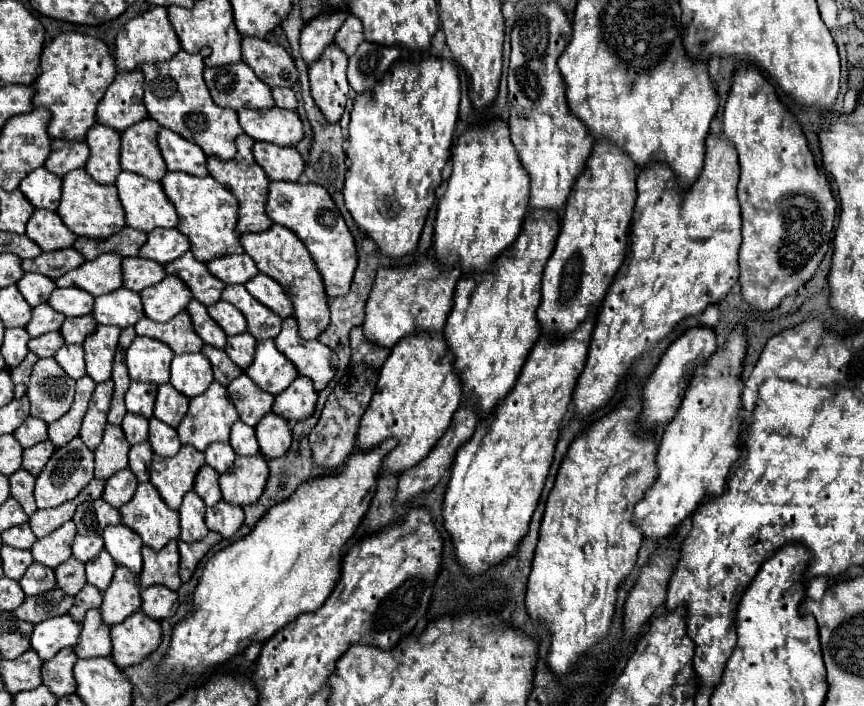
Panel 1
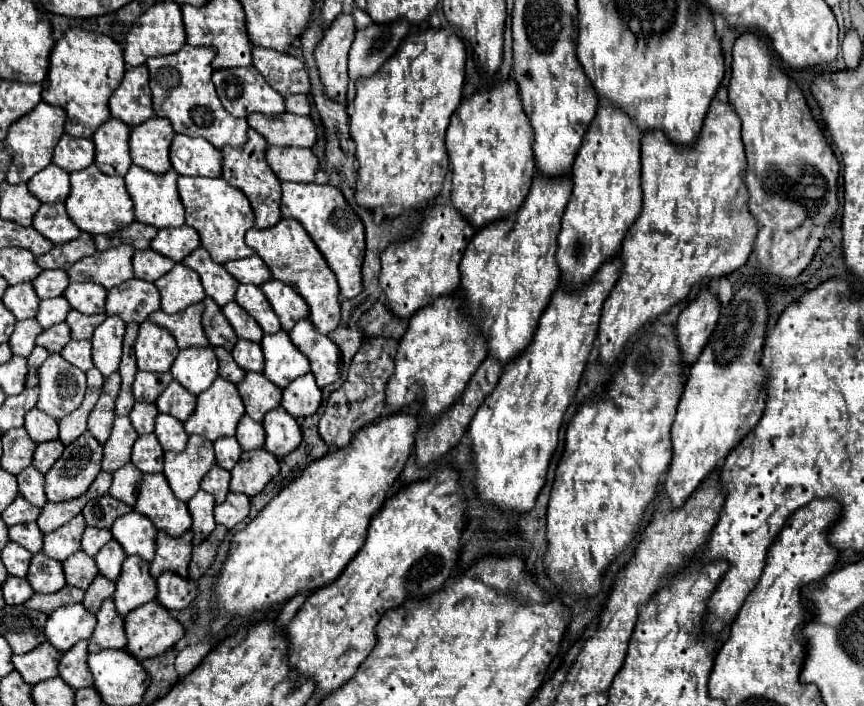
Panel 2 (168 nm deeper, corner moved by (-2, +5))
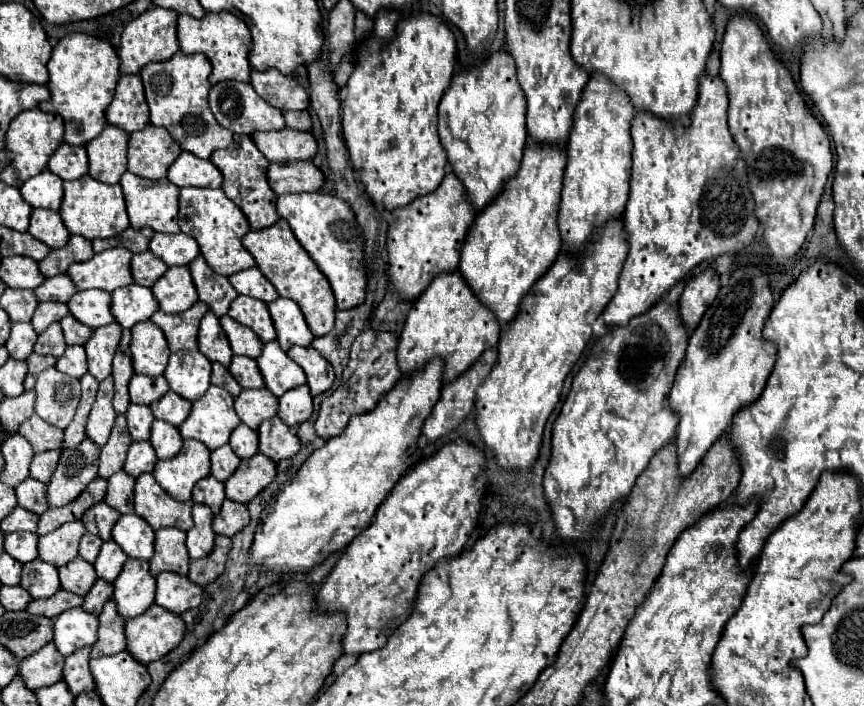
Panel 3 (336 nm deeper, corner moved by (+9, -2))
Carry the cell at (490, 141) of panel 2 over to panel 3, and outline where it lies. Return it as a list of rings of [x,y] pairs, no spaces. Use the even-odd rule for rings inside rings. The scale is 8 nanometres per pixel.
[[[500,50],[492,54],[486,62],[478,64],[472,70],[466,70],[452,78],[450,88],[442,96],[442,102],[438,106],[438,134],[442,148],[446,150],[448,162],[452,166],[452,172],[462,180],[468,200],[474,206],[476,212],[480,212],[484,206],[496,200],[496,194],[504,190],[504,184],[518,172],[524,146],[526,146],[526,98],[524,92],[516,80],[516,66],[508,52]]]

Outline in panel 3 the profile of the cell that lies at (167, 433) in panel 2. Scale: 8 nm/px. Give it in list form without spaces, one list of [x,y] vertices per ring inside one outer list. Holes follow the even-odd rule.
[[[154,420],[150,444],[156,450],[156,456],[160,460],[166,460],[166,458],[172,458],[172,456],[176,456],[180,452],[182,436],[180,436],[176,426],[172,426],[172,424],[164,422],[164,420]]]

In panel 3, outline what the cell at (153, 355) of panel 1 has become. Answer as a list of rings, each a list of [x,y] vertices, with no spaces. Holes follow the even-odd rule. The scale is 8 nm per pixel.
[[[146,320],[132,328],[130,352],[136,374],[146,374],[146,376],[164,374],[170,350],[162,330],[154,322]]]

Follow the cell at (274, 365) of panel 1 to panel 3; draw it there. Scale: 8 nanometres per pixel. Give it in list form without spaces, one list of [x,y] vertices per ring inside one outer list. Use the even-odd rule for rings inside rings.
[[[276,340],[266,342],[262,346],[260,358],[256,358],[258,368],[264,378],[264,386],[274,394],[282,396],[286,390],[306,384],[304,370],[288,358],[288,354],[280,348]]]

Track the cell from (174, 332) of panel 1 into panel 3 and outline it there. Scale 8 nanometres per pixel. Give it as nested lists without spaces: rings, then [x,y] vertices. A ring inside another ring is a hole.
[[[196,302],[192,308],[180,314],[164,314],[158,310],[156,314],[152,314],[150,320],[156,322],[156,326],[164,332],[170,352],[198,350],[198,324],[206,310],[208,306],[204,302]]]

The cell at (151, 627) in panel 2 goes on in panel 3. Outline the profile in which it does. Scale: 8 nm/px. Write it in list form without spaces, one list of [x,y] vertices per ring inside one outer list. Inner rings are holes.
[[[152,604],[144,614],[126,620],[124,634],[126,650],[132,658],[148,664],[160,660],[180,644],[184,636],[184,622],[180,616],[172,616],[172,612]]]

